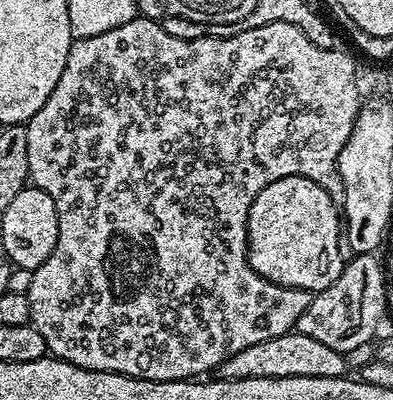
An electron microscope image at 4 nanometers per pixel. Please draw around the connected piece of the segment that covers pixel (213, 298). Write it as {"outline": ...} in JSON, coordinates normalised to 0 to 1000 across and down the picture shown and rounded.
{"outline":[[[349,43],[338,53],[318,53],[318,63],[298,63],[298,73],[277,73],[277,83],[247,83],[247,93],[216,93],[193,98],[176,123],[176,143],[165,153],[165,173],[155,173],[155,193],[145,213],[135,213],[135,233],[94,273],[94,283],[81,298],[69,300],[69,340],[74,343],[74,448],[87,465],[104,470],[125,493],[135,493],[135,513],[145,513],[150,525],[150,560],[145,563],[145,613],[135,613],[135,633],[115,643],[115,653],[92,678],[81,678],[81,710],[66,733],[79,775],[74,800],[79,815],[115,843],[115,863],[122,880],[142,898],[163,898],[168,908],[196,913],[206,923],[229,928],[275,928],[300,938],[326,938],[341,948],[377,948],[379,953],[410,953],[412,958],[443,958],[448,953],[486,953],[499,943],[517,943],[524,928],[545,930],[593,883],[613,883],[613,873],[634,873],[634,863],[654,863],[654,853],[684,853],[684,843],[715,843],[725,833],[751,825],[751,808],[786,773],[791,760],[794,730],[768,728],[753,718],[718,718],[702,708],[690,708],[674,693],[664,693],[634,663],[628,650],[628,555],[634,553],[634,523],[644,503],[654,503],[654,483],[674,473],[674,463],[695,463],[695,453],[715,453],[715,443],[738,438],[763,438],[779,448],[794,448],[799,458],[812,458],[847,493],[863,503],[873,495],[873,455],[863,430],[863,385],[868,373],[888,353],[898,333],[898,318],[913,290],[919,245],[913,248],[913,198],[903,190],[903,158],[880,138],[870,123],[840,128],[837,123],[814,123],[766,83],[746,63],[723,58],[687,58],[662,68],[631,65],[628,78],[611,75],[606,83],[560,98],[555,93],[529,93],[522,98],[463,98],[461,93],[438,93],[425,80],[422,65],[412,55],[372,43]]]}

